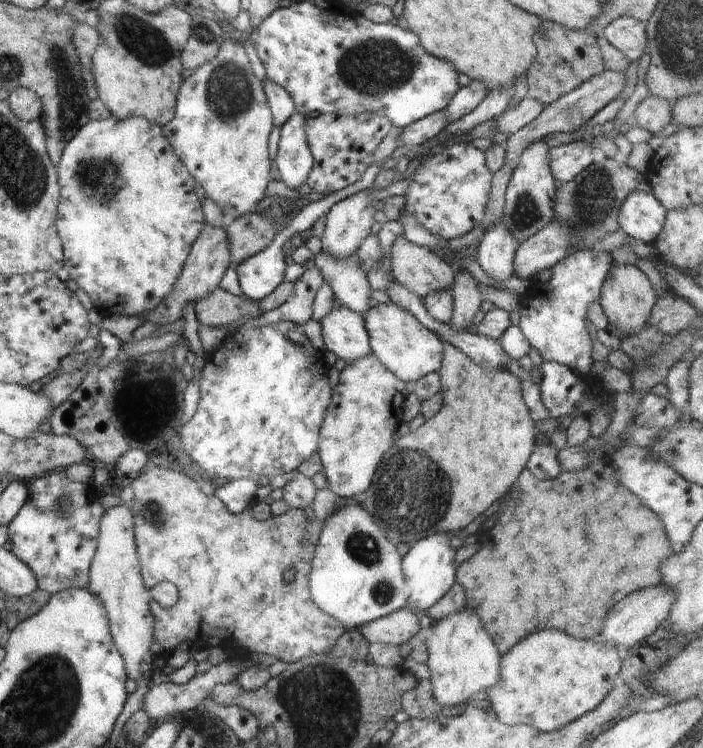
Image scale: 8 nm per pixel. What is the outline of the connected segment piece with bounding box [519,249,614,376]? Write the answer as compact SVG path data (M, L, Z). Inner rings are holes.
M586 249L585 251L576 251L557 262L553 266L552 277L547 283L539 282L536 278L530 280L529 291L524 294L520 301L523 307L519 312L519 327L531 346L538 350L544 361L554 361L566 365L579 376L591 372L591 365L594 361L591 355L593 342L588 335L588 329L586 329L588 306L601 297L602 285L613 264L614 261L610 252L600 249Z

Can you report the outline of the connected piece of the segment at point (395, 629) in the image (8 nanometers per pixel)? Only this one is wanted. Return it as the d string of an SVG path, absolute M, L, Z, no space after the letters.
M404 608L377 618L364 626L359 627L358 632L370 642L382 642L382 644L396 644L400 646L410 641L420 630L419 616Z

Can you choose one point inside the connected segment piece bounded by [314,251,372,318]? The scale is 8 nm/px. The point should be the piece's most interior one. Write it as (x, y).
(349, 283)

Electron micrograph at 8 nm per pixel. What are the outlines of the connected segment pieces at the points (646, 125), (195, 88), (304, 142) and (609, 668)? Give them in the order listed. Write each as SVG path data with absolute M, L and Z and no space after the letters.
M648 94L635 108L635 122L653 136L658 136L659 131L673 118L672 107L667 100Z
M224 37L218 54L181 83L172 120L162 127L174 154L184 163L190 176L198 182L222 210L227 221L254 212L256 205L266 196L270 178L268 135L274 128L273 116L261 80L252 72L245 46Z
M294 113L281 126L276 166L281 180L290 188L303 188L312 170L314 159L307 139L307 117Z
M538 630L511 646L499 662L498 680L485 690L500 722L505 725L528 724L540 732L559 730L587 712L594 710L611 691L613 679L620 671L622 660L614 645L594 639L572 638L560 630Z

